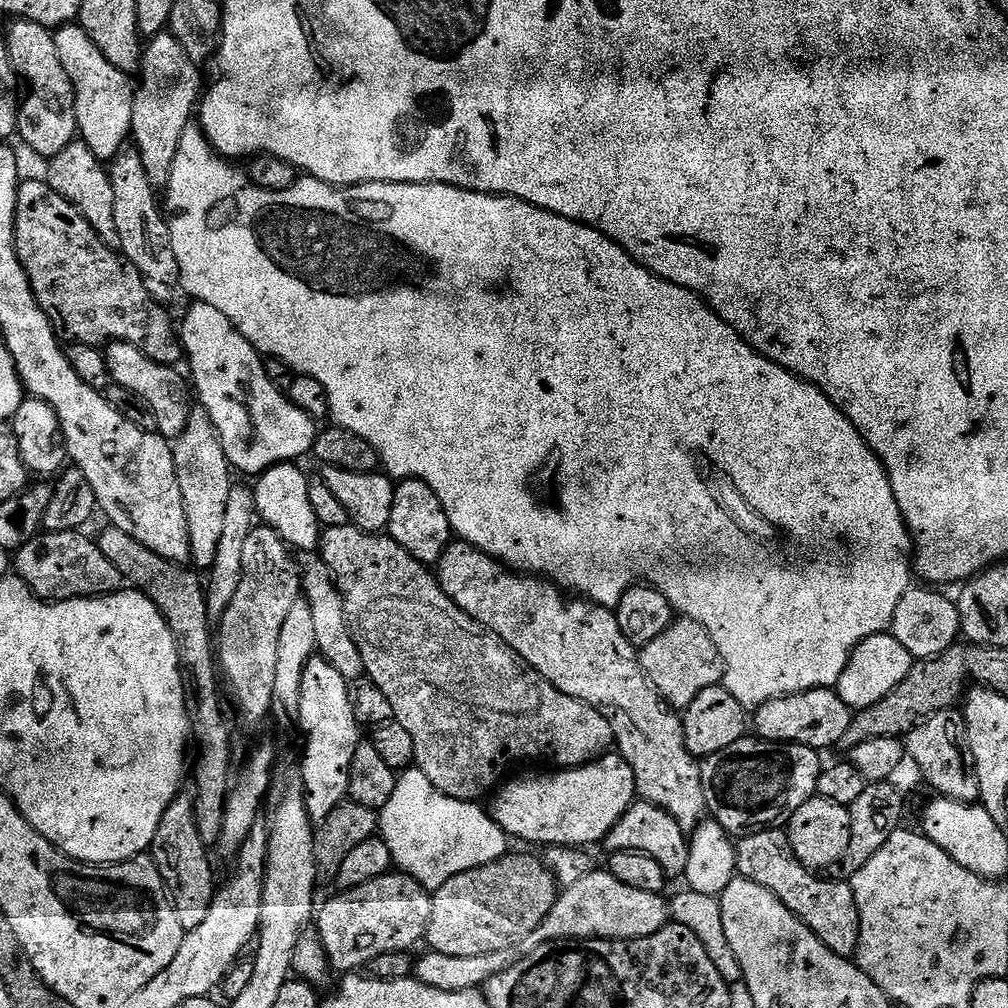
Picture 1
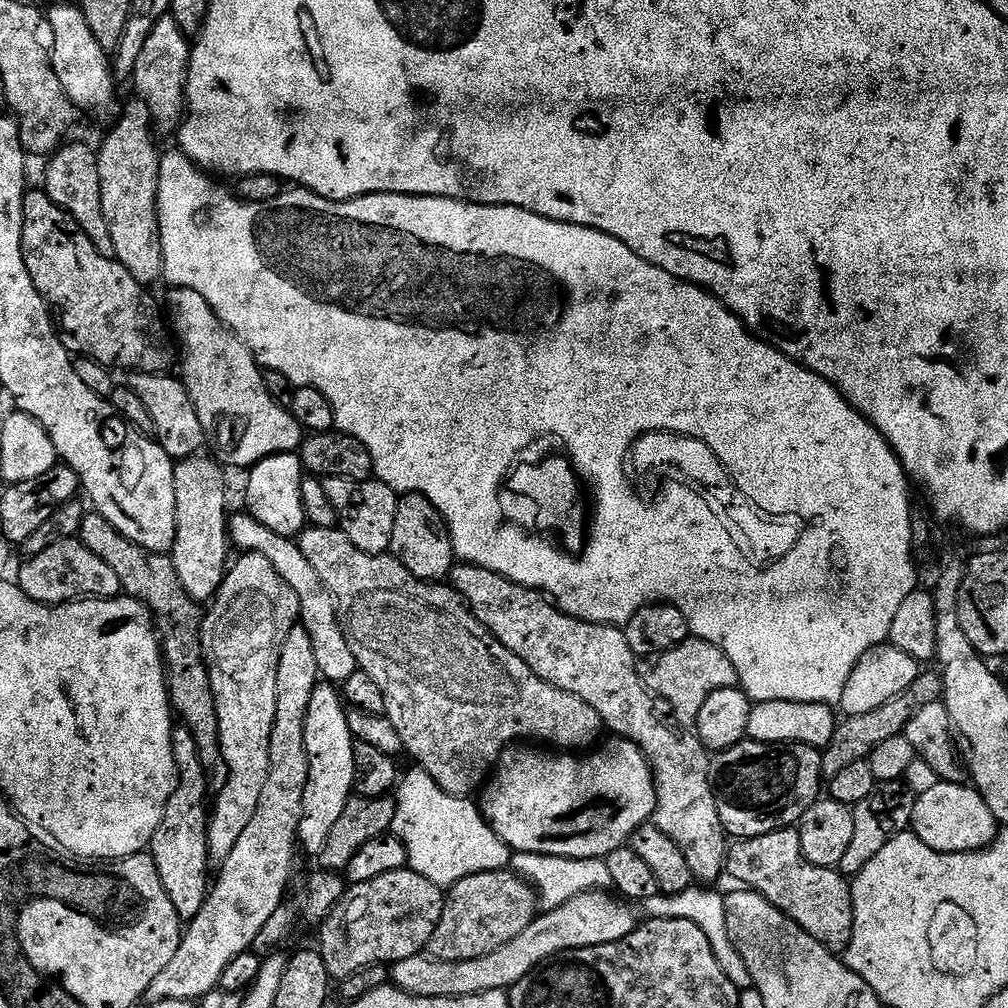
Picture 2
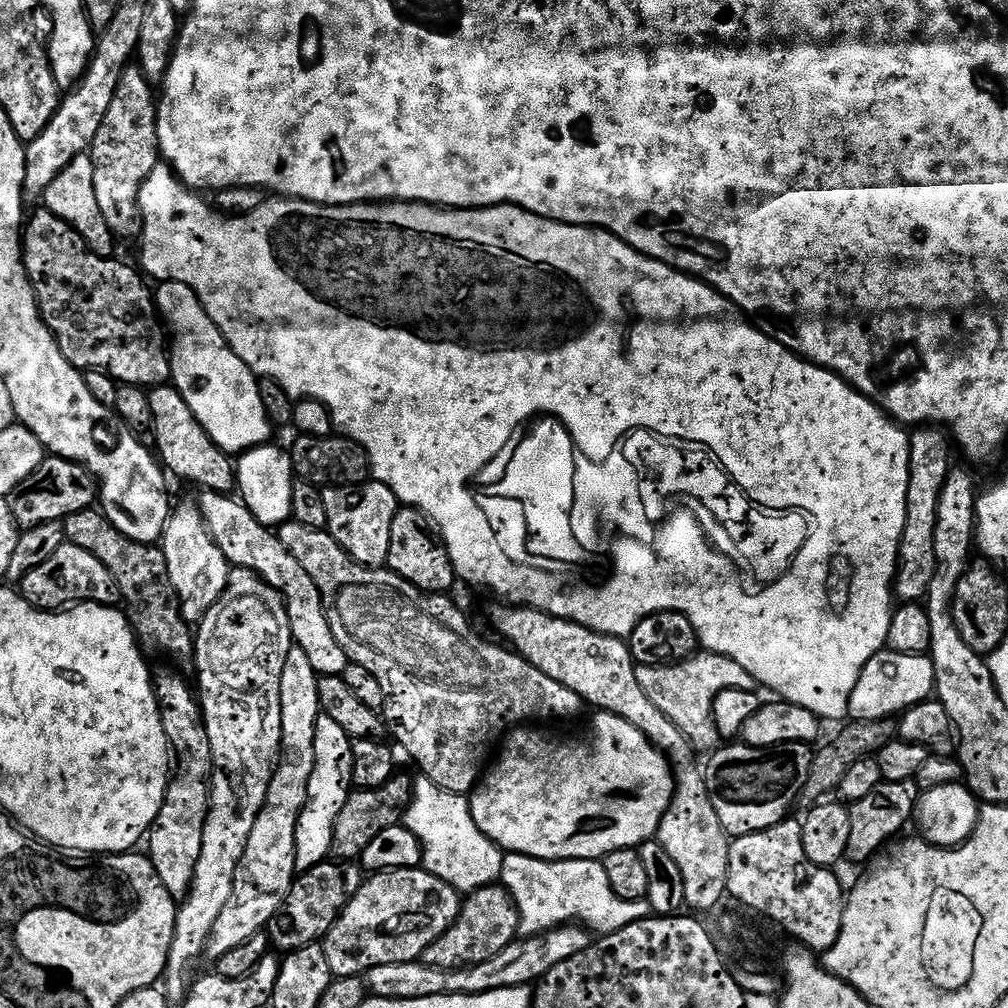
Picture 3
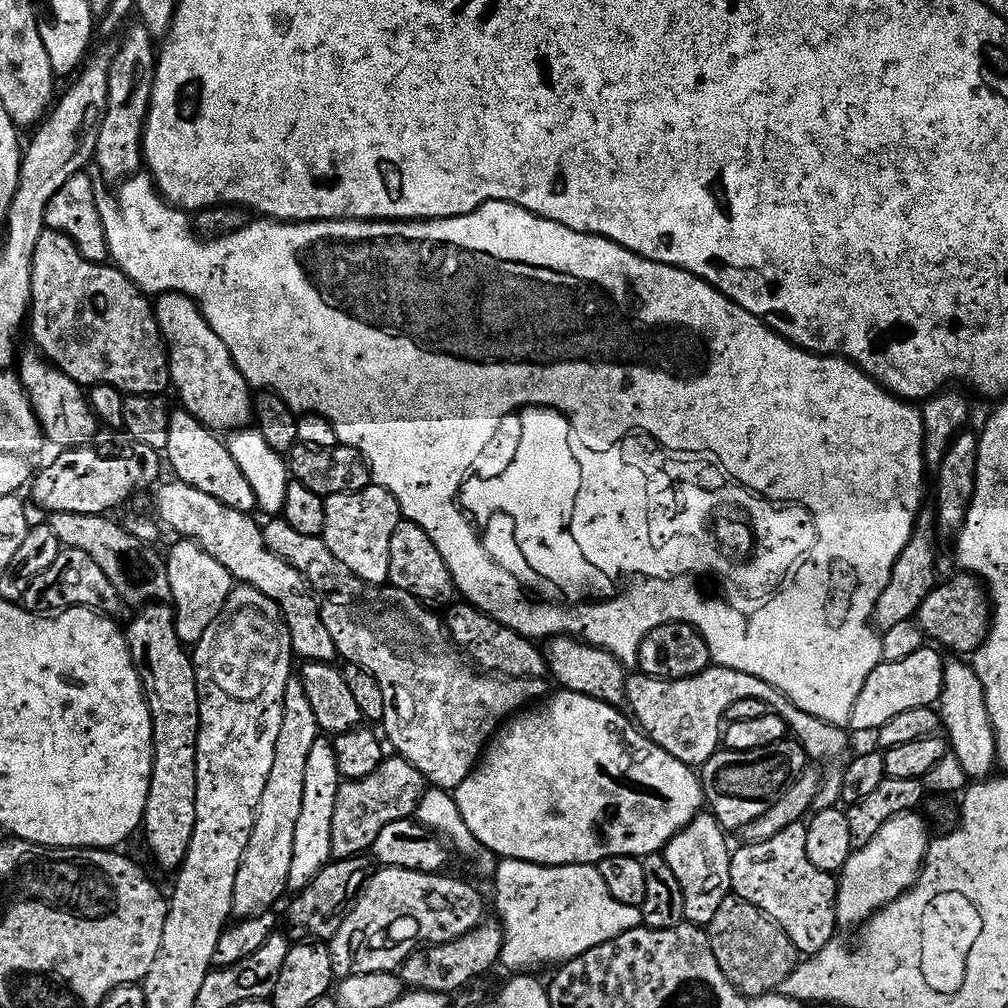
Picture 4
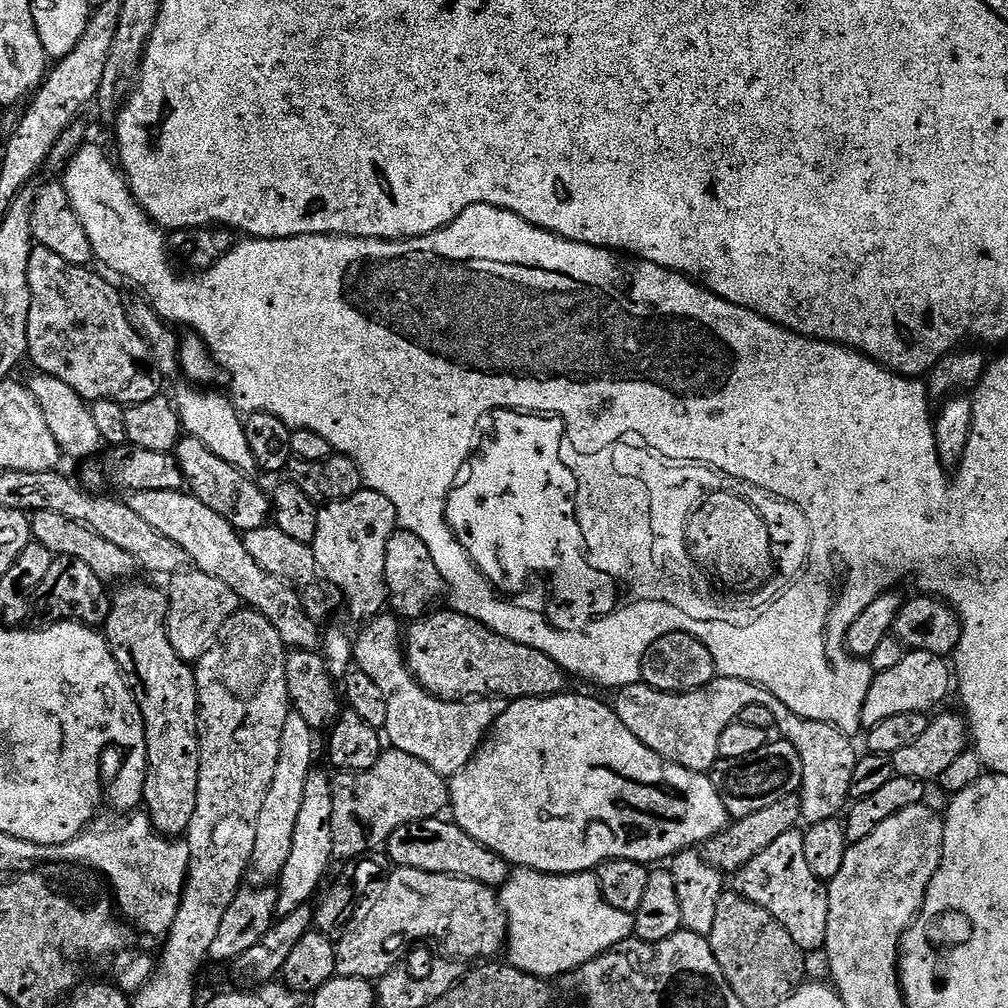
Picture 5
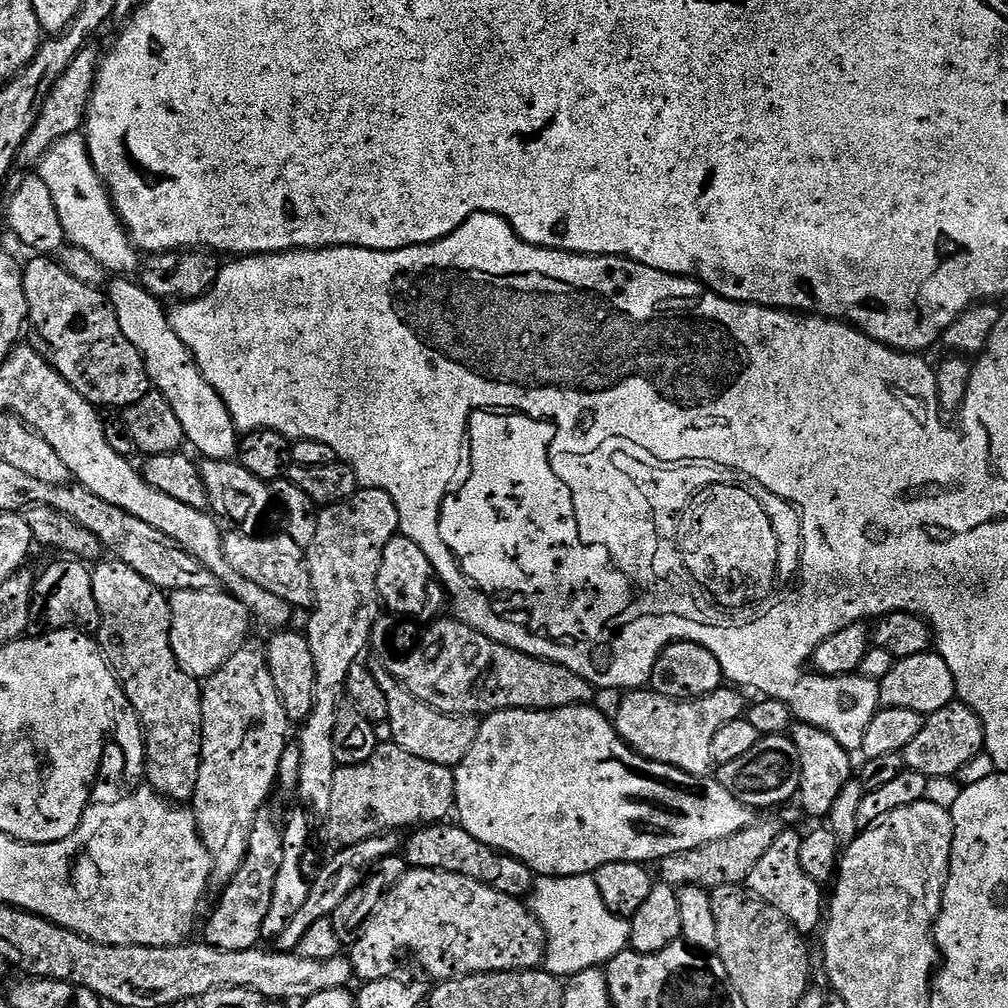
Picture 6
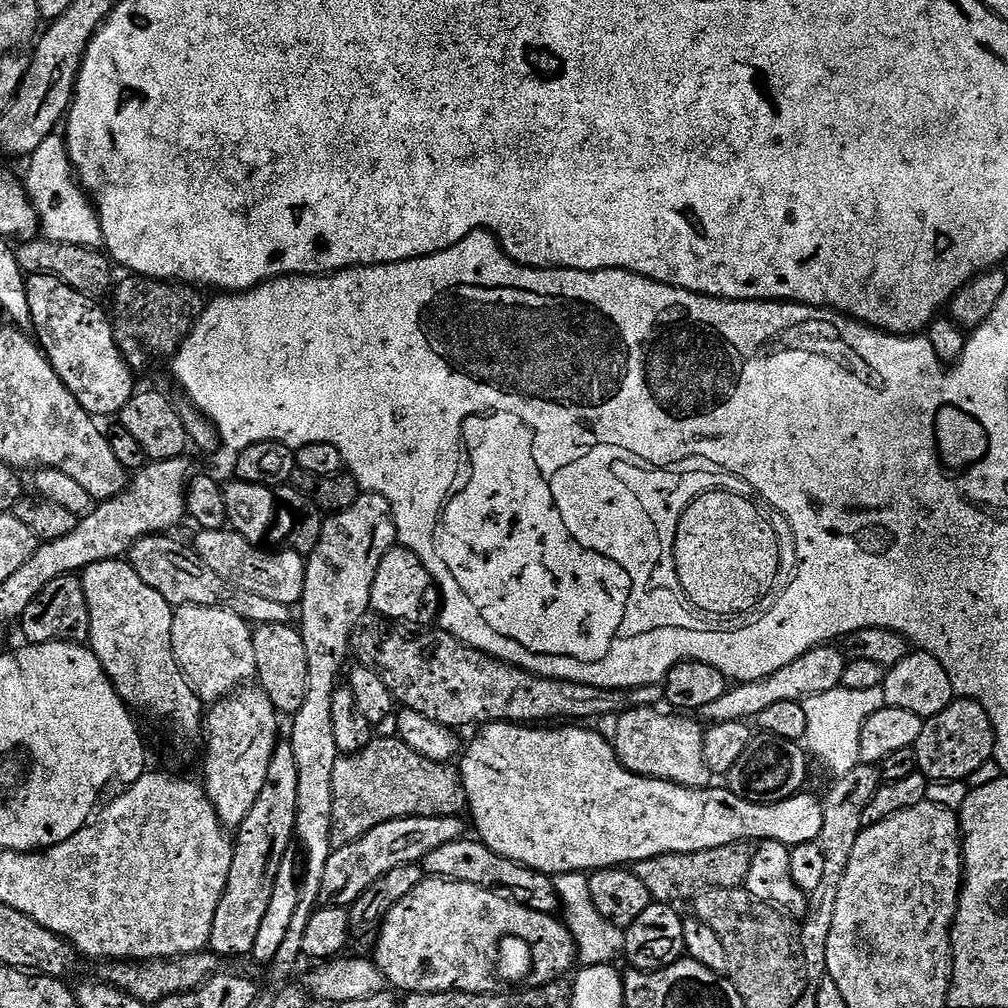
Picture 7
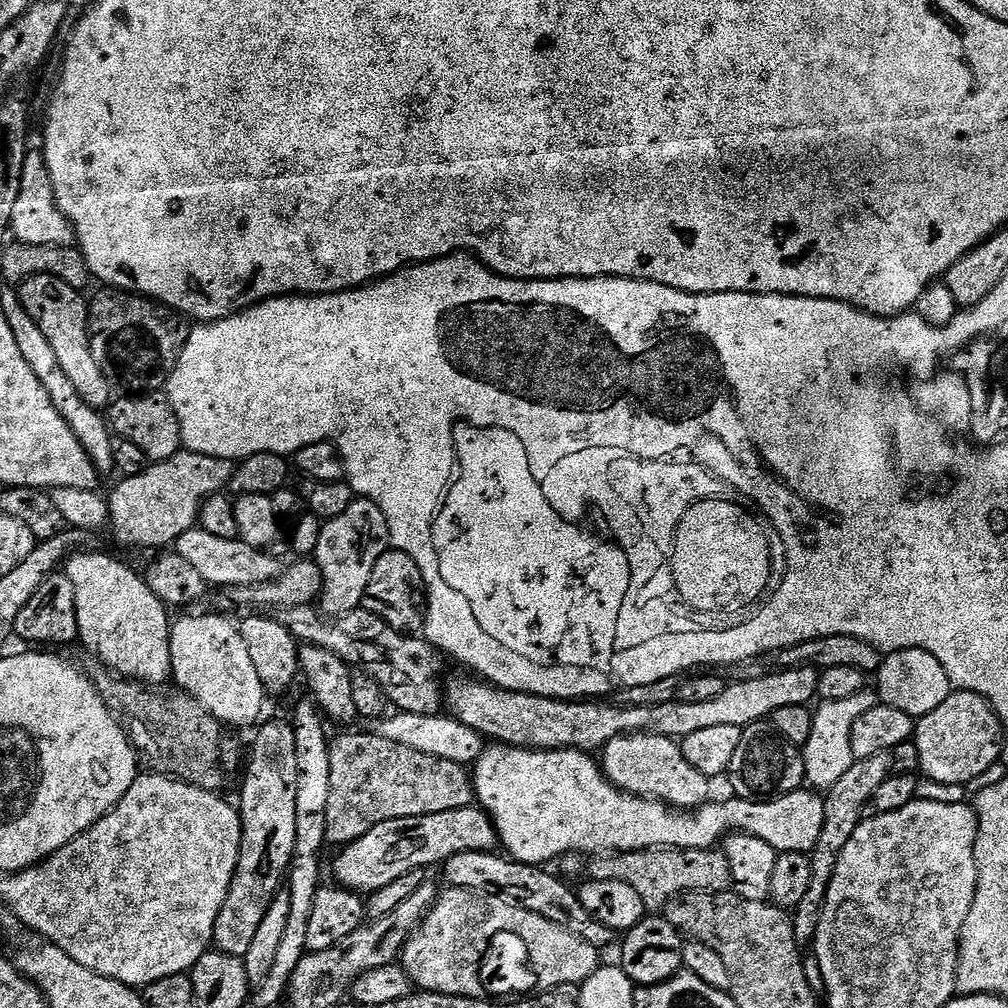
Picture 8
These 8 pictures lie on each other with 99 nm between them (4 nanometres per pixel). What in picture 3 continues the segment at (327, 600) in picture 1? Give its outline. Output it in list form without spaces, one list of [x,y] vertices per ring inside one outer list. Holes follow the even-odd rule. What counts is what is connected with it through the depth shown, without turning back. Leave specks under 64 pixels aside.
[[[209,491],[201,496],[204,497],[198,503],[198,511],[208,526],[208,533],[214,538],[222,554],[226,554],[229,565],[252,569],[284,597],[292,643],[302,650],[302,654],[306,654],[306,658],[310,658],[310,666],[314,666],[317,676],[343,676],[350,661],[346,650],[338,646],[334,630],[330,630],[320,591],[318,586],[314,586],[314,578],[310,578],[310,574],[302,570],[298,558],[294,558],[294,554],[290,554],[286,546],[282,546],[279,535],[260,524],[258,518],[254,518],[254,514],[250,514],[250,510],[239,499]]]

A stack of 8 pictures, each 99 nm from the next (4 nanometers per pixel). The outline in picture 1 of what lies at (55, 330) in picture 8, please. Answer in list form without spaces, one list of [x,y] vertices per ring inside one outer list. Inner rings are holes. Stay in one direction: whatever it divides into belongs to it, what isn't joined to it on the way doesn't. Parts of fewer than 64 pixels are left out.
[[[25,179],[18,190],[18,206],[16,207],[16,253],[26,270],[26,274],[30,278],[30,286],[38,298],[38,306],[50,318],[52,327],[56,329],[61,337],[69,336],[67,339],[77,344],[94,344],[97,346],[107,346],[115,341],[121,340],[127,344],[138,346],[147,356],[154,358],[154,362],[158,362],[159,364],[176,366],[179,365],[179,360],[181,363],[182,357],[184,356],[184,346],[180,342],[177,325],[174,323],[174,320],[172,324],[171,318],[168,317],[169,309],[165,305],[157,304],[152,299],[152,295],[146,290],[146,282],[142,282],[142,274],[140,271],[125,256],[117,251],[117,249],[105,246],[102,238],[90,226],[90,222],[86,222],[86,218],[82,218],[80,211],[70,202],[66,202],[66,198],[62,198],[62,194],[55,192],[43,179]]]

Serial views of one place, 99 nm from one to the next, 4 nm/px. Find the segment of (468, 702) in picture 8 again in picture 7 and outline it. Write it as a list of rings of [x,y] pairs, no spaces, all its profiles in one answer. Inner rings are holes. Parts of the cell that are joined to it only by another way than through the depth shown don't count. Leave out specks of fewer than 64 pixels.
[[[835,643],[818,644],[806,654],[794,658],[794,662],[782,666],[782,670],[778,670],[766,678],[745,684],[737,683],[735,686],[729,687],[728,692],[722,694],[722,698],[710,702],[710,706],[706,706],[702,710],[703,719],[705,721],[708,719],[708,722],[712,724],[721,724],[731,720],[755,721],[756,716],[762,714],[762,710],[766,710],[767,707],[777,702],[790,702],[791,700],[802,702],[811,696],[826,694],[830,690],[839,688],[842,670],[846,670],[847,665],[848,660],[845,653]]]

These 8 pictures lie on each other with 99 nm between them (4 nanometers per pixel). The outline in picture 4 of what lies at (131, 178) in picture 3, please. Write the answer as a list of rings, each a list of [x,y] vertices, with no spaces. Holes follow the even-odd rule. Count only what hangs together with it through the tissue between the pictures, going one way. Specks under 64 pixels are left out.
[[[129,23],[119,40],[120,49],[112,52],[106,114],[98,130],[94,157],[95,167],[100,167],[101,174],[108,180],[116,180],[115,182],[123,182],[128,177],[137,175],[144,164],[144,119],[148,117],[148,106],[152,101],[152,84],[156,80],[158,59],[154,38],[144,24]]]

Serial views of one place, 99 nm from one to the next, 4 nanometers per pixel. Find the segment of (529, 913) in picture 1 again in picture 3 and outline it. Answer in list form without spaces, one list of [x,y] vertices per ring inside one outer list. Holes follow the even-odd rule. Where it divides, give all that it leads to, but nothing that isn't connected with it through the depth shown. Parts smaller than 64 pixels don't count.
[[[489,886],[467,893],[461,903],[460,913],[446,934],[442,934],[425,950],[423,963],[431,968],[441,968],[453,972],[455,968],[473,968],[475,964],[486,962],[497,956],[506,946],[517,939],[519,910],[511,894],[503,886]]]

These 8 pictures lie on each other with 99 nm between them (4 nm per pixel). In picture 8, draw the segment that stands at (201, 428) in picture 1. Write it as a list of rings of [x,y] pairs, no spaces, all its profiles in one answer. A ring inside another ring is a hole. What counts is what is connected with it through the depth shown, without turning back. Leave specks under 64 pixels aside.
[[[216,615],[220,616],[184,616],[171,625],[171,679],[181,692],[188,692],[202,702],[221,725],[233,724],[236,728],[255,725],[265,715],[266,699],[258,670],[254,670],[254,662],[246,651],[246,642],[242,642],[239,627],[224,617],[227,615]]]

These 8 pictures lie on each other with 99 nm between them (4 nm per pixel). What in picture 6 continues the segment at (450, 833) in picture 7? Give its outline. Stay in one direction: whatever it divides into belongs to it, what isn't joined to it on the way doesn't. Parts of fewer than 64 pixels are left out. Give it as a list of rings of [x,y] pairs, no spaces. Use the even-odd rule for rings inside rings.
[[[386,832],[383,836],[375,836],[366,842],[358,842],[349,848],[333,851],[331,853],[333,856],[325,864],[323,861],[319,865],[316,879],[310,886],[310,898],[306,898],[302,910],[298,910],[298,914],[294,914],[294,918],[290,918],[286,930],[282,930],[282,934],[276,936],[275,951],[295,952],[298,942],[302,942],[302,937],[310,930],[310,926],[332,917],[334,910],[338,910],[338,906],[342,906],[342,902],[346,902],[346,898],[350,898],[352,891],[365,883],[364,871],[368,867],[371,869],[373,866],[379,865],[381,860],[387,860],[389,856],[397,855],[401,848],[401,837],[397,833]]]

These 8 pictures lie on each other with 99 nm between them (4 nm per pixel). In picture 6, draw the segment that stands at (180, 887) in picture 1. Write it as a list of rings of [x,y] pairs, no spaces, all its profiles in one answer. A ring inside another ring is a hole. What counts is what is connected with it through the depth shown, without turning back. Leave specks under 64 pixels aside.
[[[115,558],[106,560],[91,569],[100,611],[98,643],[144,729],[147,787],[167,800],[187,805],[196,793],[202,758],[202,684],[186,674],[174,658],[168,637],[172,625],[169,597],[146,582],[138,570],[130,570]]]

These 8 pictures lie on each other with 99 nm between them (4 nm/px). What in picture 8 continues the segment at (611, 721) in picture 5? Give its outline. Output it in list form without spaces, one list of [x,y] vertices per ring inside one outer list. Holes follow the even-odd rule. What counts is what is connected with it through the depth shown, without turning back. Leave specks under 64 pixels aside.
[[[499,742],[485,747],[471,769],[472,786],[474,789],[475,799],[479,807],[487,812],[488,817],[492,820],[492,825],[496,828],[496,835],[499,843],[504,844],[503,851],[511,859],[517,860],[519,864],[534,864],[537,866],[551,865],[551,860],[559,861],[569,854],[615,854],[618,852],[637,852],[647,848],[710,848],[715,849],[723,841],[724,837],[729,834],[747,834],[774,846],[777,853],[782,852],[803,852],[811,853],[813,846],[818,842],[818,834],[822,834],[822,824],[824,822],[824,796],[817,794],[812,790],[801,790],[791,792],[785,796],[779,796],[777,800],[742,800],[731,798],[732,800],[720,800],[701,804],[699,808],[691,810],[681,810],[672,807],[671,804],[663,804],[661,800],[649,800],[647,796],[631,796],[628,792],[622,792],[615,788],[608,779],[604,777],[604,769],[599,763],[592,761],[593,757],[586,752],[579,752],[577,748],[555,748],[547,752],[541,748],[511,748],[508,744]]]

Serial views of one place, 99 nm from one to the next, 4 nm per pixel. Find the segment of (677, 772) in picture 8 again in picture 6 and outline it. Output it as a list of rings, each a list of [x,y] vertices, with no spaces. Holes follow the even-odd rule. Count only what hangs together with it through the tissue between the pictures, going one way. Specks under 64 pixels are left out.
[[[722,686],[714,694],[703,696],[697,700],[671,700],[651,690],[632,690],[620,700],[616,708],[614,723],[616,732],[639,756],[654,762],[662,762],[674,766],[691,776],[708,776],[714,765],[710,758],[710,742],[714,742],[714,734],[726,726],[726,722],[741,719],[746,712],[745,693],[732,686]]]

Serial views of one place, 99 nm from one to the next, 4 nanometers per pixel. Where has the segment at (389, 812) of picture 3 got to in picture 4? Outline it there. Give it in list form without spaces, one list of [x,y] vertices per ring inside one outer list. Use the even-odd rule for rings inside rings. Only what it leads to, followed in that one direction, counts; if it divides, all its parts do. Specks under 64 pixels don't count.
[[[399,754],[389,755],[374,774],[370,774],[361,780],[350,780],[341,783],[338,790],[338,802],[334,802],[334,826],[330,830],[330,846],[332,847],[332,859],[353,860],[356,856],[365,855],[378,842],[378,834],[390,826],[390,822],[410,820],[417,815],[420,803],[426,791],[426,781],[417,768],[405,760]]]

